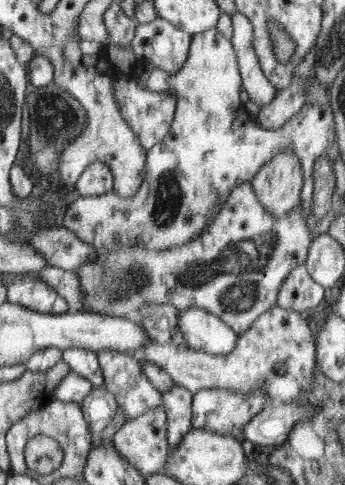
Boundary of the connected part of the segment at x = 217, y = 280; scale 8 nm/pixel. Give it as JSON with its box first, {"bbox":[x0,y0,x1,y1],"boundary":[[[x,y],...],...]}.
{"bbox":[75,182,314,335],"boundary":[[[250,182],[241,184],[226,200],[224,208],[221,213],[216,216],[208,228],[203,232],[199,239],[192,240],[190,243],[168,250],[150,250],[144,246],[137,244],[136,247],[123,247],[122,249],[113,250],[98,250],[99,256],[95,259],[94,263],[87,263],[82,268],[75,271],[79,274],[80,289],[82,289],[82,295],[84,295],[84,304],[82,304],[82,310],[88,310],[91,312],[100,313],[103,315],[130,317],[133,320],[139,320],[139,316],[142,312],[142,308],[148,305],[148,303],[170,303],[177,309],[182,311],[188,310],[190,307],[202,307],[207,311],[214,313],[216,316],[221,317],[223,321],[228,323],[238,335],[242,335],[244,332],[249,331],[258,318],[269,308],[278,307],[278,293],[281,291],[282,283],[288,279],[290,272],[294,268],[300,265],[305,265],[305,261],[308,259],[309,249],[313,243],[314,236],[309,232],[308,216],[305,216],[304,209],[301,208],[301,204],[295,207],[290,214],[278,219],[277,216],[270,214],[261,202],[257,200],[256,194],[253,192],[253,185]]]}

